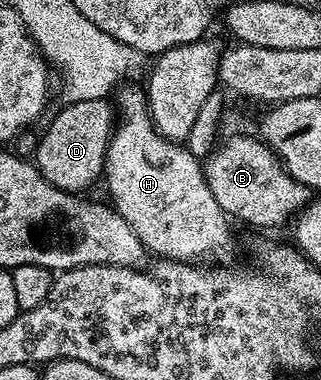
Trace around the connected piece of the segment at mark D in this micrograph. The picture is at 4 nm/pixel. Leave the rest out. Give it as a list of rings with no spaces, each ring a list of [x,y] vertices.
[[[109,98],[97,99],[96,101],[76,101],[75,103],[66,103],[54,115],[54,120],[46,127],[42,139],[37,140],[36,146],[32,152],[33,162],[38,171],[45,177],[49,183],[62,191],[71,193],[86,193],[86,190],[94,182],[101,180],[104,175],[106,165],[106,150],[110,144],[110,136],[114,134],[116,126],[116,107]]]

